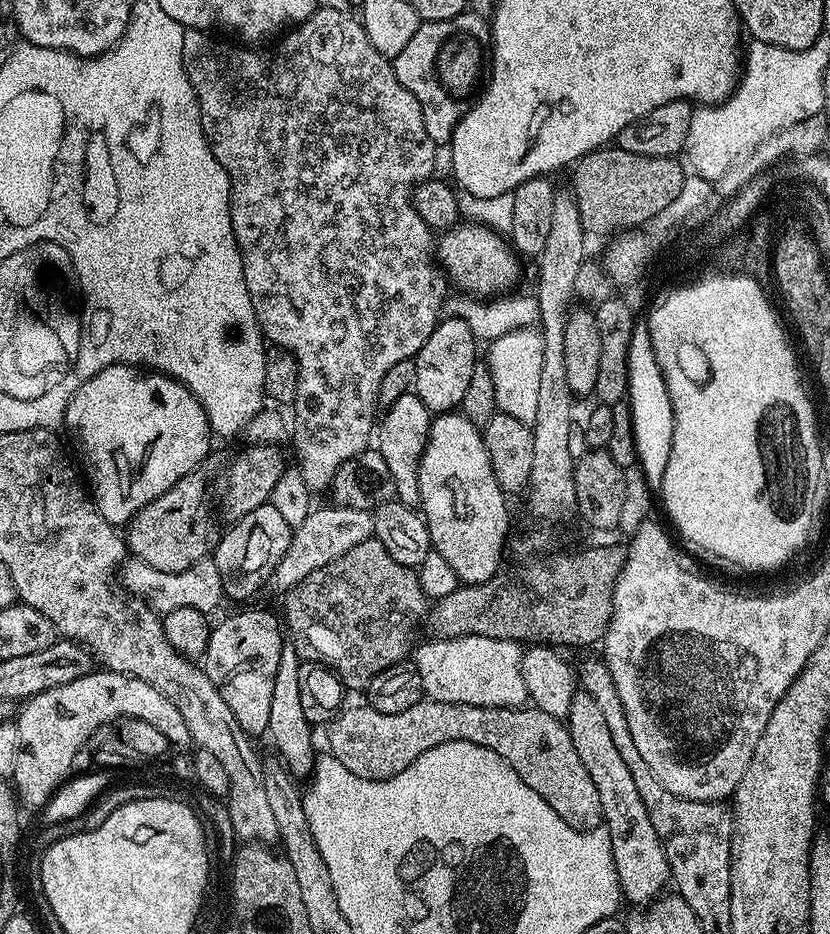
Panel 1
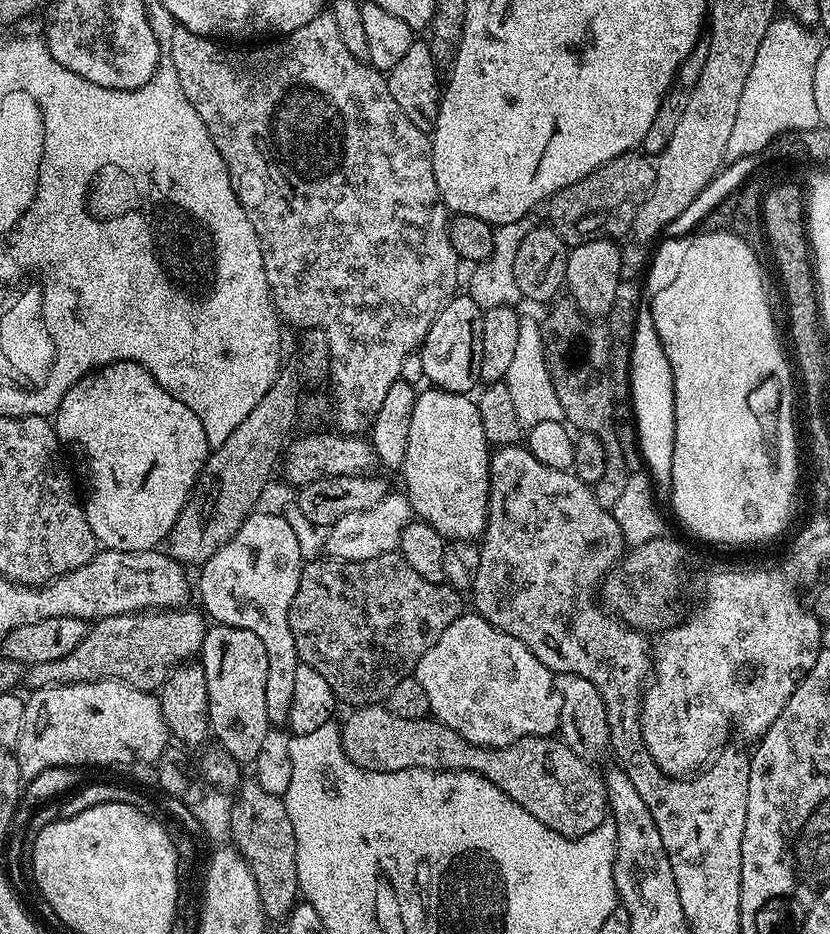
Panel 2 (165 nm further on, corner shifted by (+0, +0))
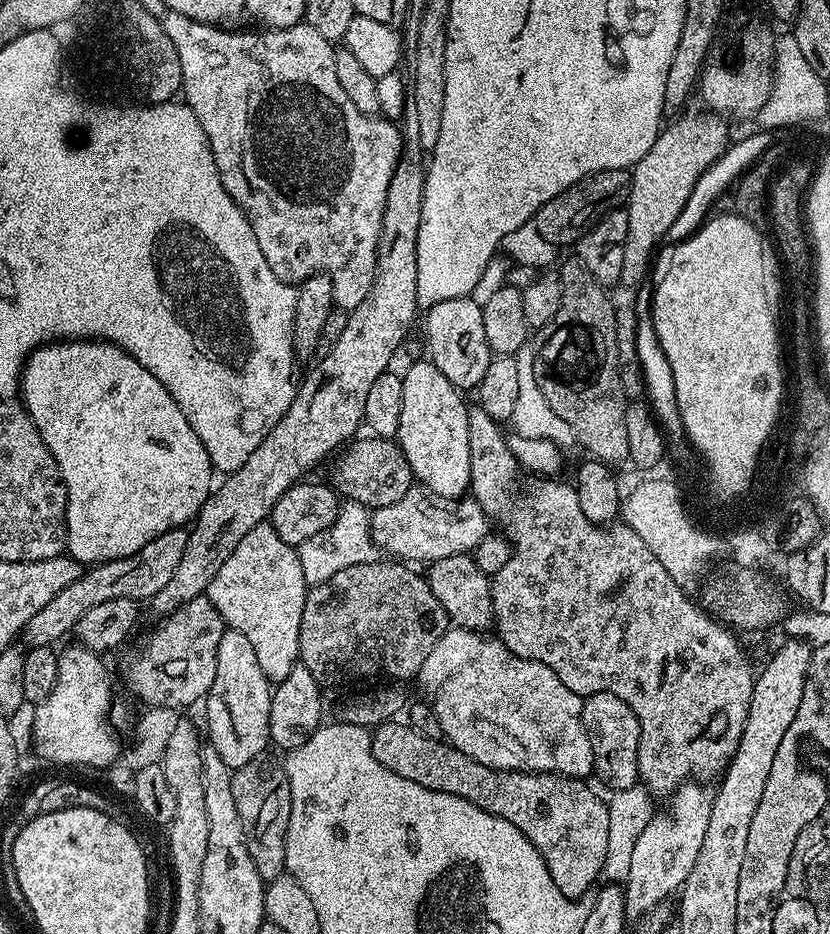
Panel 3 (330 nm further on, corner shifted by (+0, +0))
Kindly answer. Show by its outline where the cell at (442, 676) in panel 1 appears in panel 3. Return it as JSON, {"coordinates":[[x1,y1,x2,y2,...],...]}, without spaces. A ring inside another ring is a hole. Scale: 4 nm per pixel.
{"coordinates":[[449,627,422,662,418,683,442,726,443,739,482,766,591,777,593,754,582,726,581,696,550,666,518,658,500,639,489,636]]}

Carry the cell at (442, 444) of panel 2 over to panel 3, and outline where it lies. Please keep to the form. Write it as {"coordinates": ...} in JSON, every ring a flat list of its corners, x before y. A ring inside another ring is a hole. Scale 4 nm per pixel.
{"coordinates":[[421,358,417,364,409,366,402,372,402,418,396,431,398,443,406,454,406,462,410,462,410,470,417,485,423,486,435,496,447,500,461,499,471,489,470,482,470,430,466,430,466,418,469,405,464,404,461,389,455,388,434,366,431,360]]}

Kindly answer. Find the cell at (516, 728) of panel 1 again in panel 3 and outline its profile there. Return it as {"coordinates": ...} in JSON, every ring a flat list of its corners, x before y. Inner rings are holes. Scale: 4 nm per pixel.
{"coordinates":[[396,723,377,724,372,732,372,756,378,758,386,770,394,770,394,774,410,782,418,782,418,786,426,786,426,790,438,790,466,798,466,802,474,802,474,806,498,818,506,818,506,822,518,826,518,830,530,838,538,854,542,854,550,870,550,878,554,878,554,884,562,895,580,898,596,879,601,879,608,853,612,814,609,805,605,801,603,804,599,794,587,788,583,779,561,776,554,772,509,772,507,768,482,766,482,762,474,762,474,758,462,754,462,750,443,739,426,738,407,723]]}

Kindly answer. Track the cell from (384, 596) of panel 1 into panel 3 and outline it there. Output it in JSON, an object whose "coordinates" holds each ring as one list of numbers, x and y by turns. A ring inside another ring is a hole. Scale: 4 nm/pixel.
{"coordinates":[[377,558,371,560,369,564,346,566,346,570,338,570,338,574,334,574,334,578,326,578,326,582,309,587,308,597,302,606,299,663,303,664,306,670,310,670,310,674,314,674,316,681,325,689,332,688,335,684,352,684,355,680,400,682,396,680,408,680,411,676,412,679,419,677,422,662,426,662,426,654,430,654,430,650,434,650,434,642,438,642,438,638,442,638,442,634,448,631,450,621,446,610,442,610,442,602,438,602,438,598,434,598,434,590,430,590,427,579,421,573,419,576,412,568,415,567,404,562,391,562,386,558]]}

